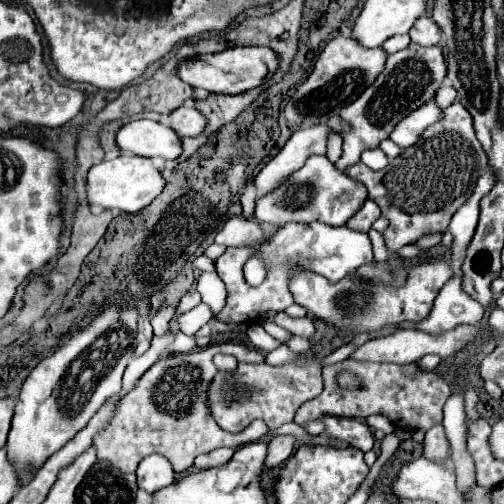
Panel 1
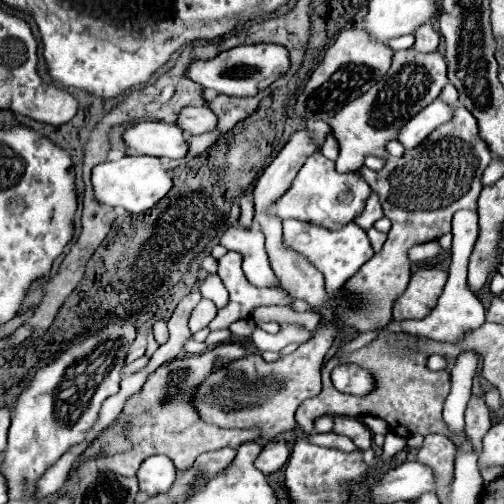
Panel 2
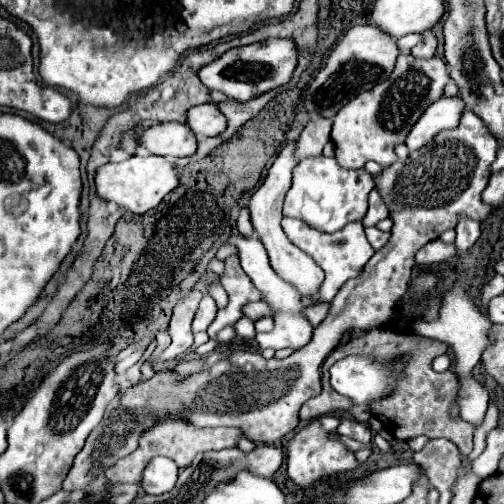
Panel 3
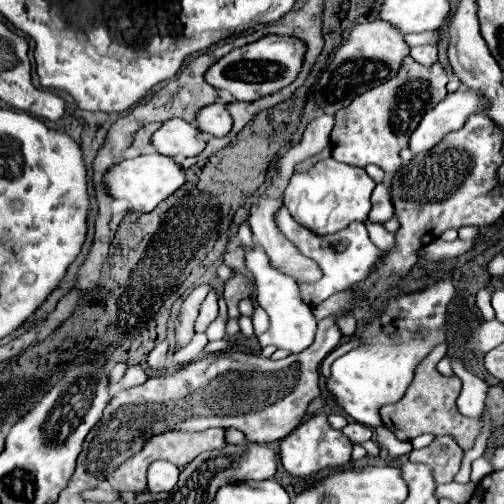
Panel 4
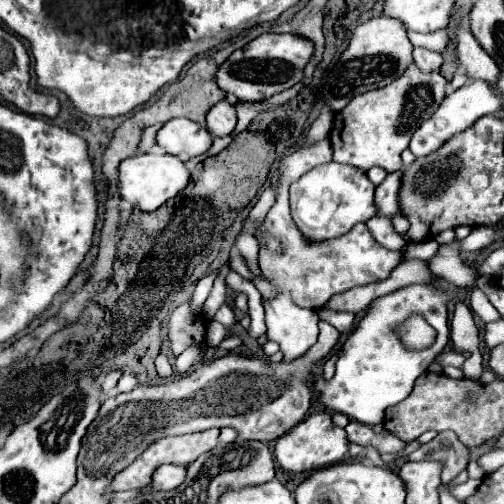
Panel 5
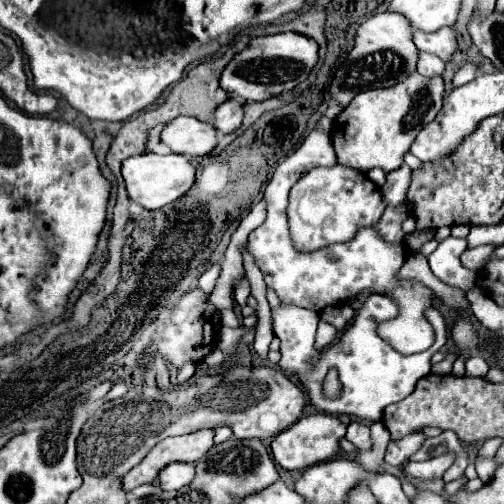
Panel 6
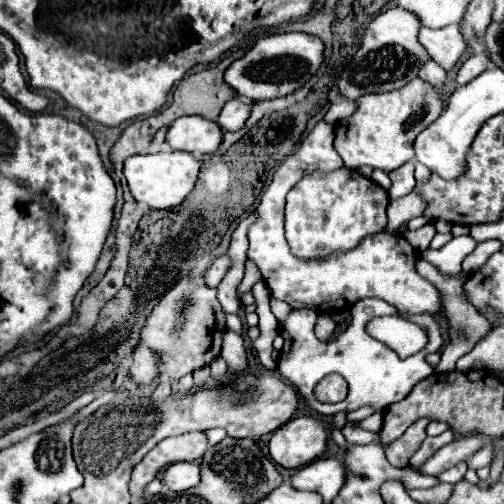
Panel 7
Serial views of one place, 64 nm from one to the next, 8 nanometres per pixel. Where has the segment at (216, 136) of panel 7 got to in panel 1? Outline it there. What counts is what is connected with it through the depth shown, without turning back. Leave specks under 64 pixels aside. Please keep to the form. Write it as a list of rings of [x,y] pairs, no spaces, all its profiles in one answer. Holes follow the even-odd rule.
[[[134,120],[122,126],[116,134],[122,152],[132,152],[148,158],[174,160],[182,154],[180,136],[166,124],[154,120]]]

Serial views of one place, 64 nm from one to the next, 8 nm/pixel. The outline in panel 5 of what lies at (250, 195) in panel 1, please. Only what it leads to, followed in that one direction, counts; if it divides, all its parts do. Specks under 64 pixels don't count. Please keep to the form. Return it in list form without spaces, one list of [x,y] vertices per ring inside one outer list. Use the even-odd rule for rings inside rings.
[[[242,232],[238,236],[238,240],[236,240],[236,248],[242,254],[242,258],[244,258],[250,274],[256,276],[256,278],[260,278],[262,274],[260,274],[260,268],[258,268],[258,244],[256,244],[252,232]]]

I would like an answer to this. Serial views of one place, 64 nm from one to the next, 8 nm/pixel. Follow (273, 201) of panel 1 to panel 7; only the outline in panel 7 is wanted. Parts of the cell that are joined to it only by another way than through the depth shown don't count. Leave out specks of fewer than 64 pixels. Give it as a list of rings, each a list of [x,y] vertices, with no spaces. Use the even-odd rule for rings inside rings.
[[[340,168],[330,174],[302,178],[286,198],[286,240],[296,258],[320,260],[332,252],[348,252],[360,238],[386,230],[388,194],[356,170]]]

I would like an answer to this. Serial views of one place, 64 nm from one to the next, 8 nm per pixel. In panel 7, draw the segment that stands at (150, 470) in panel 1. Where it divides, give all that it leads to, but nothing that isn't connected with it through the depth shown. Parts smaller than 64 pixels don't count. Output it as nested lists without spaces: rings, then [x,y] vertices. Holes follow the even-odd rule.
[[[176,462],[164,470],[164,484],[174,492],[194,488],[198,482],[200,482],[200,466],[196,462]]]

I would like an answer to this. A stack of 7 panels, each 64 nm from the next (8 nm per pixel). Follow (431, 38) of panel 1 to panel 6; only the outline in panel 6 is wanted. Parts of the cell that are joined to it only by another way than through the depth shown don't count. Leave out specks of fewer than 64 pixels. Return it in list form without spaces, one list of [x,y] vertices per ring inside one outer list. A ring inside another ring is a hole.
[[[420,52],[418,60],[418,72],[422,76],[442,76],[444,72],[444,62],[438,56],[432,56],[428,52]]]

